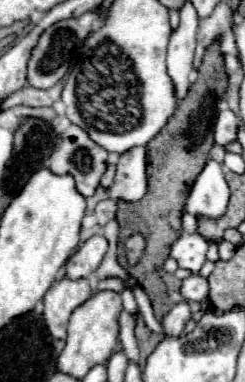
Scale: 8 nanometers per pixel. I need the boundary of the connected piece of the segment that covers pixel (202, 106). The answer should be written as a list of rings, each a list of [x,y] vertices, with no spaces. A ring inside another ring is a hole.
[[[214,42],[208,50],[206,50],[206,56],[204,56],[204,62],[198,70],[198,80],[192,84],[188,96],[178,104],[178,110],[174,112],[174,116],[170,118],[170,122],[158,132],[158,136],[146,146],[148,150],[148,192],[146,192],[146,198],[142,198],[142,202],[118,202],[118,222],[120,222],[120,242],[118,242],[118,262],[120,266],[124,266],[138,282],[140,286],[144,288],[144,292],[150,296],[152,300],[152,306],[154,306],[154,316],[156,318],[162,318],[168,310],[170,310],[170,298],[166,296],[166,286],[162,284],[160,280],[160,272],[162,272],[162,264],[164,260],[168,258],[170,254],[170,246],[178,240],[178,232],[182,232],[182,224],[180,224],[180,216],[182,216],[182,210],[184,210],[184,200],[188,198],[190,194],[190,186],[194,184],[194,178],[200,174],[202,166],[206,164],[208,160],[208,152],[214,144],[214,120],[216,120],[216,108],[214,108],[214,102],[224,94],[226,90],[226,72],[224,72],[224,60],[222,60],[222,54],[220,54],[220,46],[218,42]],[[140,232],[144,238],[146,238],[146,250],[140,258],[140,262],[136,266],[128,266],[126,264],[126,256],[124,256],[124,250],[122,250],[122,242],[130,236],[130,234],[136,234]]]

